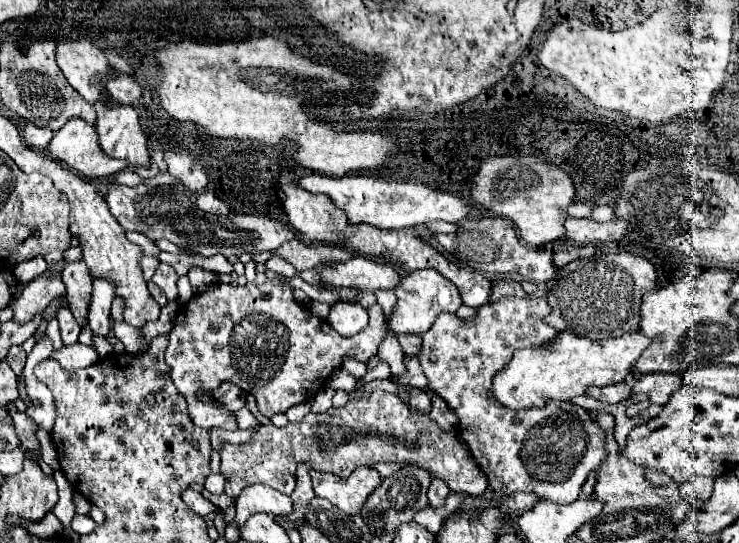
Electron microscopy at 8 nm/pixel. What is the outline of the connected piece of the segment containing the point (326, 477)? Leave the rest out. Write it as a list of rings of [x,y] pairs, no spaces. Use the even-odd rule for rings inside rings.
[[[358,467],[348,479],[320,471],[312,471],[310,475],[314,493],[334,503],[346,515],[356,515],[366,503],[366,497],[382,483],[382,477],[374,467]]]

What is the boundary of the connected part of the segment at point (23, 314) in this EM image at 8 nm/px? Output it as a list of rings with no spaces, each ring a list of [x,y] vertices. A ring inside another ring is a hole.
[[[40,275],[34,281],[26,283],[24,289],[18,291],[18,295],[12,301],[14,307],[14,321],[26,323],[30,321],[38,311],[44,311],[44,307],[66,293],[66,285],[60,279],[54,279],[54,275]]]

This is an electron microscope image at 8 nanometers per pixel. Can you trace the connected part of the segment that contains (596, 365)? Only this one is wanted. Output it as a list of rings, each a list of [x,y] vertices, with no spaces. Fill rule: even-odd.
[[[638,331],[628,333],[618,339],[592,341],[588,337],[578,337],[574,333],[558,333],[552,345],[520,349],[514,353],[512,361],[494,377],[492,395],[496,401],[510,409],[542,407],[546,399],[570,401],[584,395],[590,385],[606,387],[626,379],[634,369],[636,357],[650,345],[650,337],[642,337]]]

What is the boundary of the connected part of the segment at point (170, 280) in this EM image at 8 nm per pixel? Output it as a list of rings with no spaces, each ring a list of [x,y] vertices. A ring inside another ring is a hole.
[[[160,263],[158,269],[156,269],[156,273],[154,273],[154,277],[152,277],[152,281],[154,281],[154,283],[156,283],[164,293],[166,293],[168,301],[176,299],[176,295],[178,295],[178,291],[176,291],[178,275],[176,275],[176,271],[174,271],[170,265]]]

